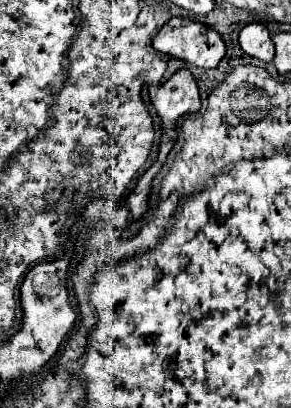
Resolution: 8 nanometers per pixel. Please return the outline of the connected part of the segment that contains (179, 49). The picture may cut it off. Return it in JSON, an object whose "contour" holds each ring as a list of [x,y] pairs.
{"contour":[[[173,17],[167,21],[153,39],[153,47],[205,69],[217,67],[225,55],[225,43],[219,33],[185,17]]]}

